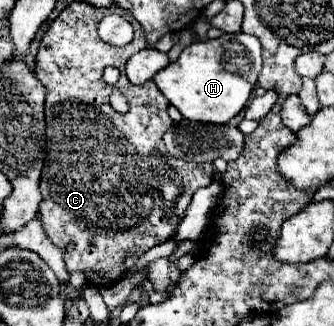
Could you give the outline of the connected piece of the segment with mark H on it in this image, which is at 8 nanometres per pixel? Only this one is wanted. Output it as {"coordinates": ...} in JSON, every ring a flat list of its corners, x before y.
{"coordinates":[[232,33,188,45,178,61,170,63,154,77,154,83,182,117,200,123,226,123,244,109,260,69,262,53,258,39,246,33]]}

